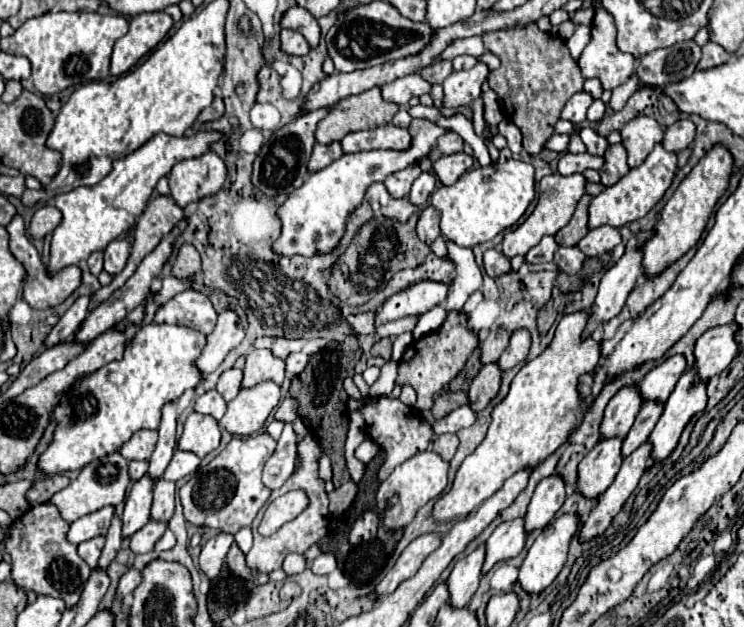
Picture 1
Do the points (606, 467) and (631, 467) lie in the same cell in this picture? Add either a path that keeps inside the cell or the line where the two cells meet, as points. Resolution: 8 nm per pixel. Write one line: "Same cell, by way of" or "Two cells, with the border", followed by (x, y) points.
Two cells, with the border (597, 500), (614, 482), (622, 466), (623, 458)

